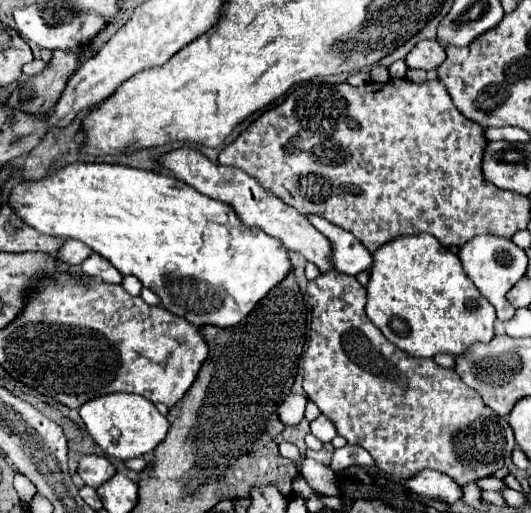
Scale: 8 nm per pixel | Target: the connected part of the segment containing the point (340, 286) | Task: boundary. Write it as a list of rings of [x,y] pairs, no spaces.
[[[329,271],[329,273],[321,273],[317,279],[309,281],[307,285],[307,293],[309,293],[309,303],[311,303],[311,341],[309,341],[309,349],[307,349],[307,355],[305,355],[305,377],[303,377],[303,389],[307,393],[307,397],[311,401],[317,403],[317,407],[321,409],[323,415],[327,415],[335,427],[337,427],[337,433],[341,437],[345,437],[349,443],[353,445],[359,445],[363,449],[369,451],[369,455],[375,459],[375,465],[381,469],[381,471],[387,471],[391,475],[397,475],[401,479],[405,477],[411,477],[413,473],[421,471],[421,469],[435,469],[439,473],[445,473],[449,477],[453,477],[453,481],[457,481],[461,487],[465,487],[469,481],[475,481],[479,477],[487,477],[489,473],[493,473],[495,469],[501,469],[505,463],[503,459],[511,455],[513,447],[515,447],[515,439],[513,439],[513,431],[511,431],[511,425],[507,423],[505,417],[499,417],[497,413],[493,413],[493,409],[489,409],[481,395],[467,387],[459,375],[453,371],[453,369],[445,369],[445,367],[439,367],[433,359],[417,359],[417,357],[409,357],[407,353],[401,353],[401,349],[397,349],[391,341],[385,339],[385,335],[369,321],[369,317],[363,313],[365,309],[365,303],[367,303],[367,289],[353,277],[353,275],[347,275],[347,273],[337,273],[337,271]]]

